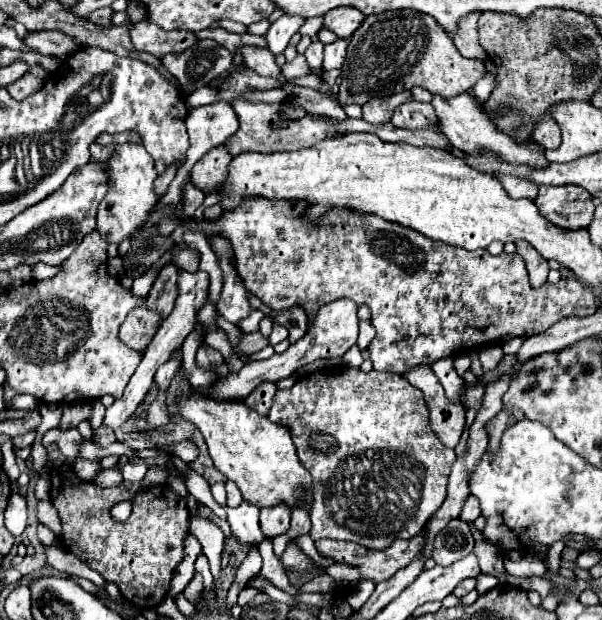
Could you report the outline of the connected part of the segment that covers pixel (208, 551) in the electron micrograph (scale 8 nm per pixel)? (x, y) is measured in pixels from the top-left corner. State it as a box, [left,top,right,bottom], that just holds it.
[190,518,224,584]

